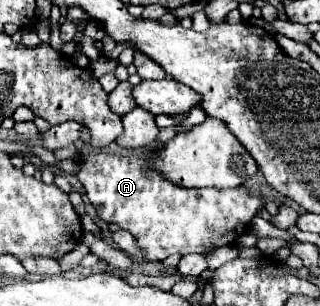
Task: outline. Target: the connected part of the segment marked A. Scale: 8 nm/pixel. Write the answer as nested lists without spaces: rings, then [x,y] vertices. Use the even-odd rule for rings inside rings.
[[[98,153],[88,157],[80,163],[80,171],[76,173],[78,181],[84,185],[88,201],[94,205],[98,217],[106,223],[116,223],[120,229],[130,231],[138,239],[138,247],[142,247],[142,253],[150,261],[164,261],[168,255],[180,253],[210,253],[216,247],[222,245],[236,245],[240,235],[244,235],[250,229],[252,217],[258,213],[258,209],[264,207],[264,201],[260,197],[248,195],[244,187],[234,189],[182,189],[158,173],[148,175],[148,163],[152,163],[150,153],[122,153],[122,155],[110,155],[110,153]]]

